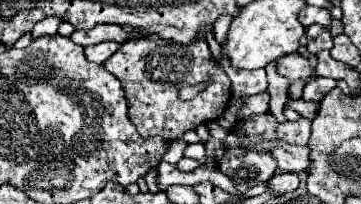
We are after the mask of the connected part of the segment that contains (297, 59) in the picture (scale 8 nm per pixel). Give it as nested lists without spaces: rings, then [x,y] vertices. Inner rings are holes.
[[[292,52],[292,54],[286,54],[286,56],[280,56],[278,60],[274,60],[276,64],[276,70],[278,74],[286,76],[290,82],[294,80],[300,80],[300,78],[310,78],[312,76],[312,66],[308,62],[308,58],[304,58],[302,54],[298,52]]]

